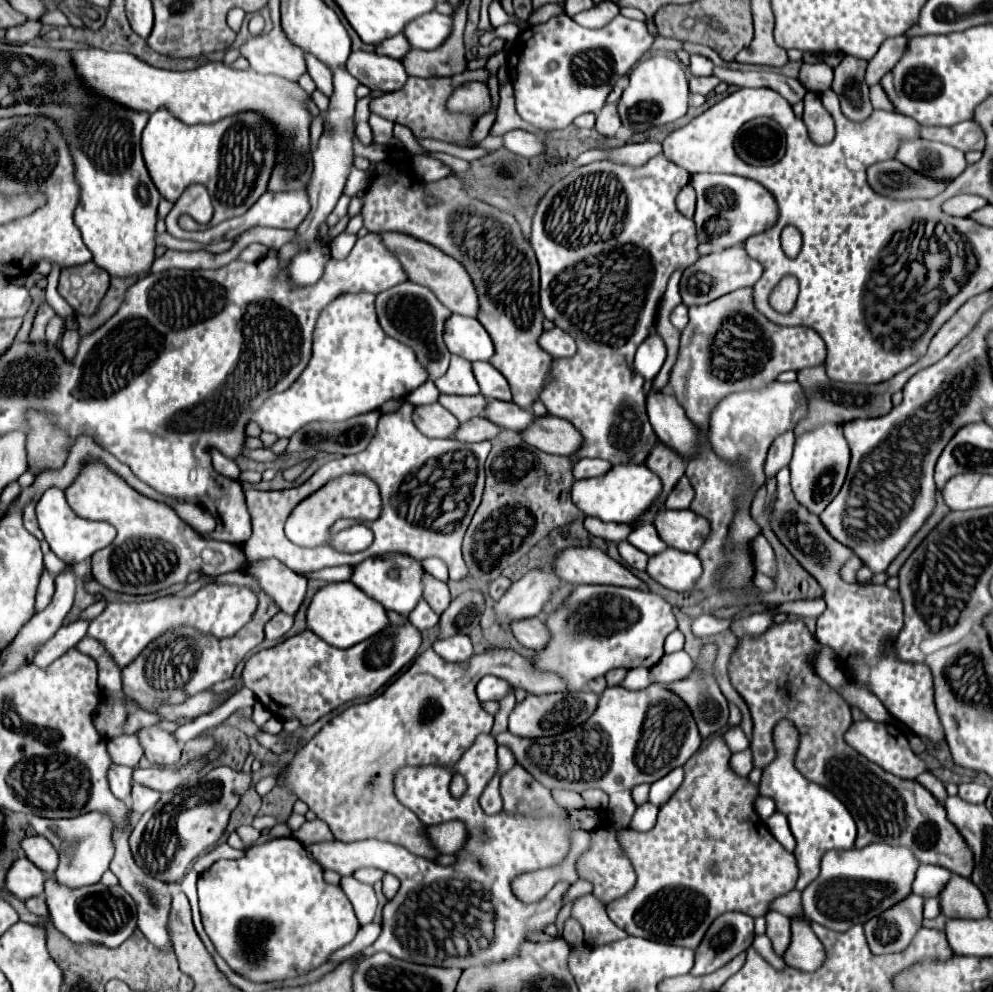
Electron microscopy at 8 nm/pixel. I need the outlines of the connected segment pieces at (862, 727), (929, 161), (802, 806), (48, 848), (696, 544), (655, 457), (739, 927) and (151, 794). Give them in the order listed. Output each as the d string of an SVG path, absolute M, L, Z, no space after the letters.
M865 720L865 722L853 722L853 728L847 730L845 734L847 744L855 746L859 754L863 754L867 760L871 760L873 764L881 766L883 770L899 776L899 778L911 778L915 780L919 774L927 772L927 764L925 760L921 760L909 746L909 740L903 736L901 730L897 730L893 724L885 724L885 722L873 722L873 720Z
M923 138L903 144L899 148L897 160L927 176L951 178L951 180L967 168L965 156L957 148Z
M781 722L779 728L775 728L775 744L779 750L779 758L775 758L765 770L759 784L759 792L763 796L769 796L777 804L777 812L783 812L789 820L789 828L797 840L795 858L799 864L799 878L795 886L796 890L803 891L807 884L811 884L820 873L821 858L829 850L849 850L853 848L857 826L845 804L827 788L807 780L801 776L793 766L793 754L797 744L797 732L791 724Z
M29 836L23 840L23 850L31 862L35 862L43 872L53 874L59 866L59 852L53 848L53 844L43 836Z
M663 510L655 516L653 526L667 546L691 554L697 554L711 534L709 520L691 510Z
M657 444L645 464L663 480L663 488L665 488L663 498L677 484L679 476L685 474L685 466L687 466L683 464L683 460L675 460L675 456L671 456L671 448L667 448L665 444Z
M729 912L719 916L703 936L695 950L695 966L691 974L703 976L719 970L737 954L753 944L753 918L743 912Z
M133 784L133 792L131 792L131 810L135 820L139 820L143 816L143 812L147 812L149 808L153 808L159 802L161 794L151 790L151 788L143 788L139 784Z

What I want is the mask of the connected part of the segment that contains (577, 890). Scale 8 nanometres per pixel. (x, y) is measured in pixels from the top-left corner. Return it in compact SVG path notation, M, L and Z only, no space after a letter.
M577 880L577 882L575 882L573 886L569 886L569 890L565 892L565 896L563 896L563 906L569 904L571 900L575 900L577 896L587 894L587 892L591 892L591 886L587 884L587 880Z

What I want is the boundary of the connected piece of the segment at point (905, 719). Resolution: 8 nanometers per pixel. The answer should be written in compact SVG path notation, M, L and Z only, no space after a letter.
M781 468L777 472L777 498L773 502L773 508L769 512L769 524L771 530L775 532L775 536L781 540L781 544L791 552L791 556L821 584L823 588L823 600L827 602L827 610L817 618L817 634L815 638L821 644L827 644L829 648L833 648L839 654L839 664L845 670L853 670L855 672L855 682L865 682L875 696L879 696L879 700L883 700L885 708L889 710L889 714L895 720L901 720L903 724L907 724L917 736L921 738L929 738L931 742L941 740L943 738L943 728L941 722L937 718L935 712L935 702L933 702L933 676L931 670L923 664L913 664L913 662L899 662L893 658L893 648L889 646L887 652L883 654L883 640L885 638L895 638L899 634L899 630L903 628L903 600L899 590L891 590L887 586L879 586L879 584L849 584L841 578L841 566L853 556L853 550L845 544L841 544L839 540L835 540L827 528L823 526L823 522L819 520L817 514L811 514L801 502L797 502L791 484L789 484L789 468Z

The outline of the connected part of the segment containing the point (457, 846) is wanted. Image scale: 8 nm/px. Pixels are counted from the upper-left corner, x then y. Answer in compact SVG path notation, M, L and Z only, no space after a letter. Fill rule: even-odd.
M453 820L449 824L437 824L427 828L427 836L435 844L441 854L455 854L463 848L463 840L467 838L467 826L461 820Z

